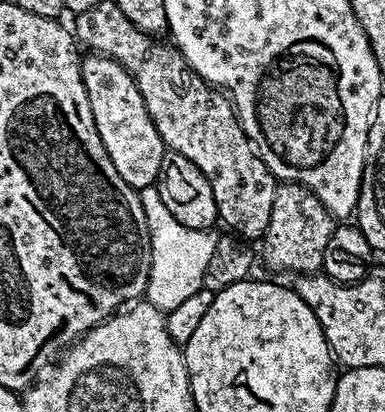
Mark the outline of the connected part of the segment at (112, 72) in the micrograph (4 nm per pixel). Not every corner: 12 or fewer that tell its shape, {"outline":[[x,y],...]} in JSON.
{"outline":[[83,56],[94,125],[126,185],[153,186],[166,148],[134,77]]}

